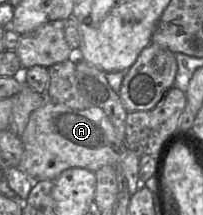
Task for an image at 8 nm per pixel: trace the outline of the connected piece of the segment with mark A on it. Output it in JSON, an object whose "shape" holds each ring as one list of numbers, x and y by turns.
{"shape":[[45,96,44,103,32,112,20,137,24,153,17,166,33,181,52,180,69,168,85,168,93,172,103,166,120,166,132,196,145,185,139,175,139,159,125,141,121,141,105,112,95,106,73,109]]}

